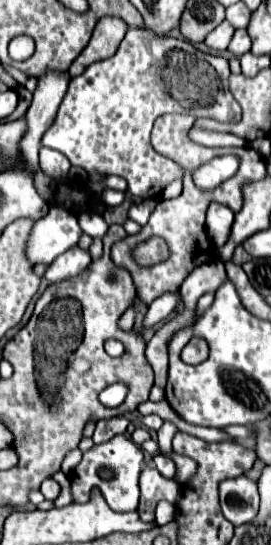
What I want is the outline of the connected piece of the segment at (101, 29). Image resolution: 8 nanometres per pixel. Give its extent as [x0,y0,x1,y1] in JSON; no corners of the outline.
[70,17,128,73]

